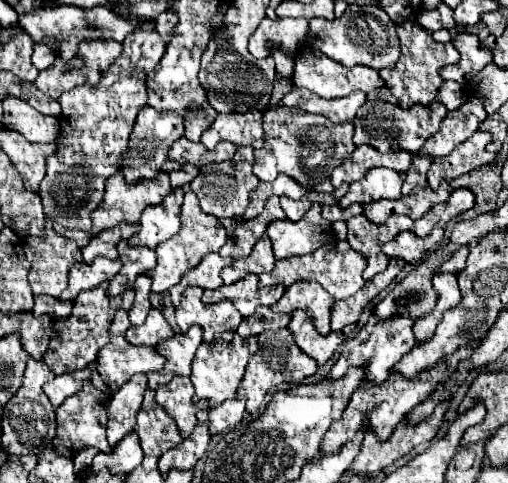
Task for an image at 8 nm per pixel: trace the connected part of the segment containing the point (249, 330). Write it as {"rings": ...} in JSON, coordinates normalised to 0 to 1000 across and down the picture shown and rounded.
{"rings":[[[508,634],[508,642],[480,658],[469,675],[469,692],[472,696],[504,696],[520,683],[547,683],[547,679],[559,679],[567,675],[571,667],[571,654],[555,654],[555,650],[543,650],[531,634]]]}

